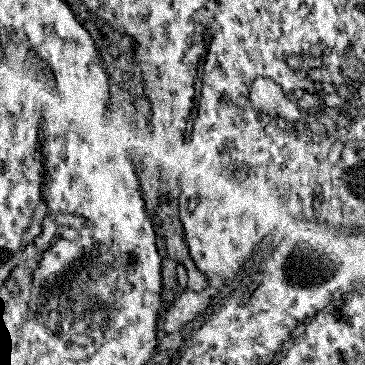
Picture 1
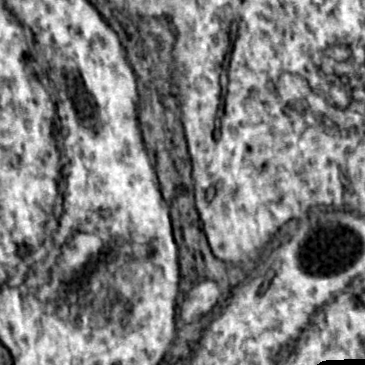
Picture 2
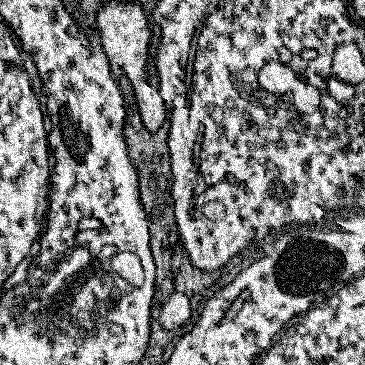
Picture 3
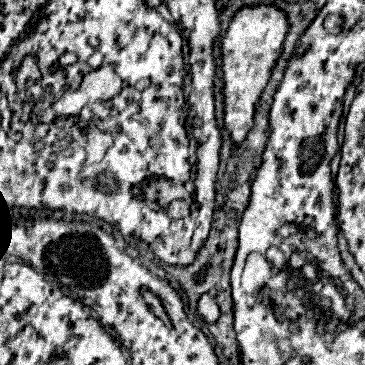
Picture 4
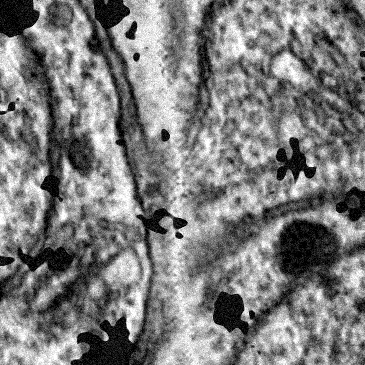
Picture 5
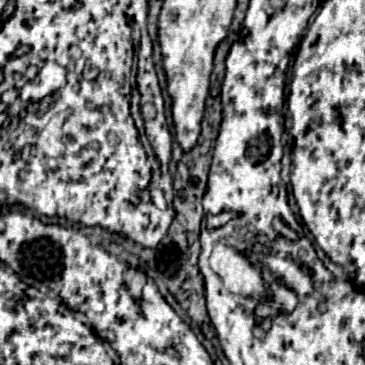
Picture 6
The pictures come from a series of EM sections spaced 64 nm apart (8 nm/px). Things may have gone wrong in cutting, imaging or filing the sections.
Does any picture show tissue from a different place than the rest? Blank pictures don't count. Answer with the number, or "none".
none

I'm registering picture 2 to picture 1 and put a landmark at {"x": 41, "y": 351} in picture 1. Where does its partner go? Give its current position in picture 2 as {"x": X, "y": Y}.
{"x": 61, "y": 345}

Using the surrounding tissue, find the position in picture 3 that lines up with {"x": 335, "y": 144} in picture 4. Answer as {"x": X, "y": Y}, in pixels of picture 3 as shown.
{"x": 56, "y": 138}

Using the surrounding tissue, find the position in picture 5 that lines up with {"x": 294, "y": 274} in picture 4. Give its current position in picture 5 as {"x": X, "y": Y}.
{"x": 87, "y": 267}

